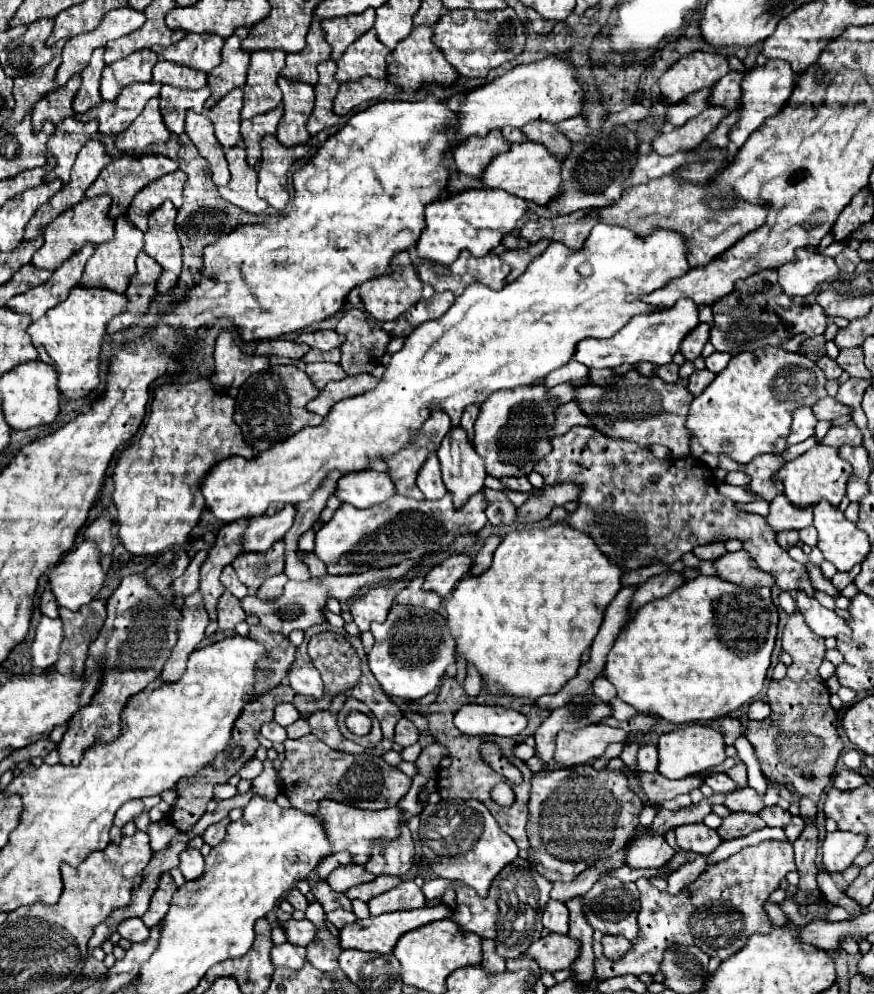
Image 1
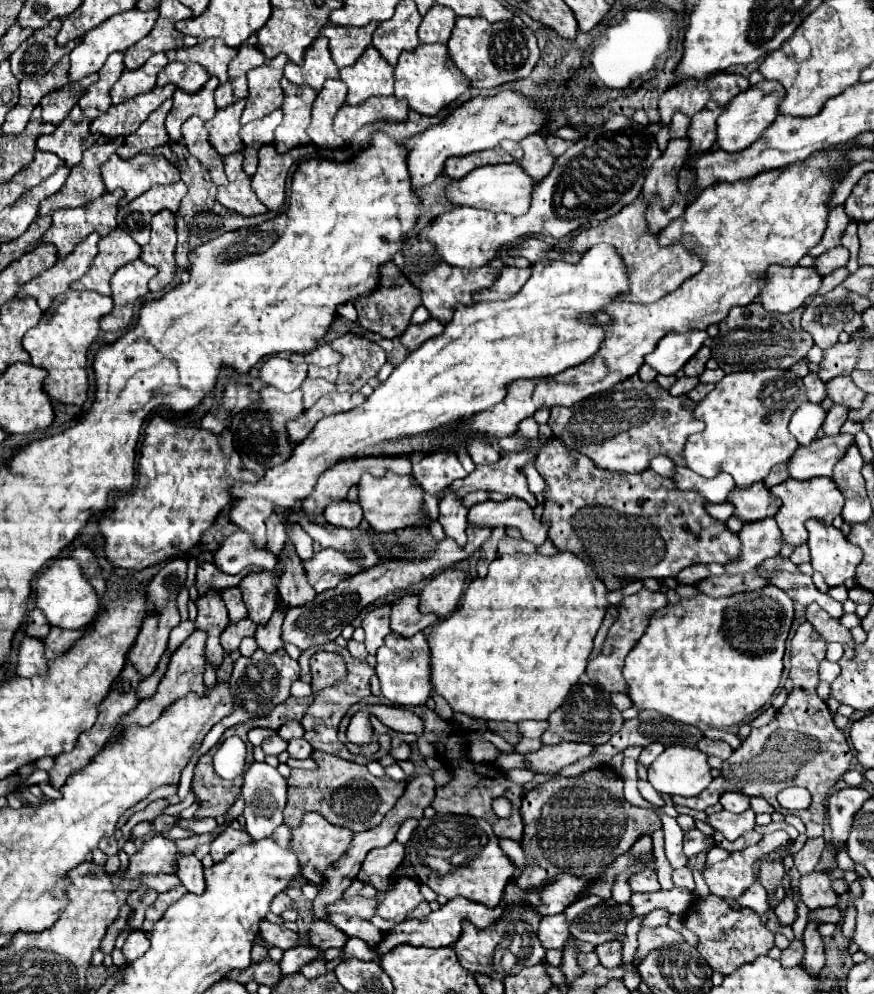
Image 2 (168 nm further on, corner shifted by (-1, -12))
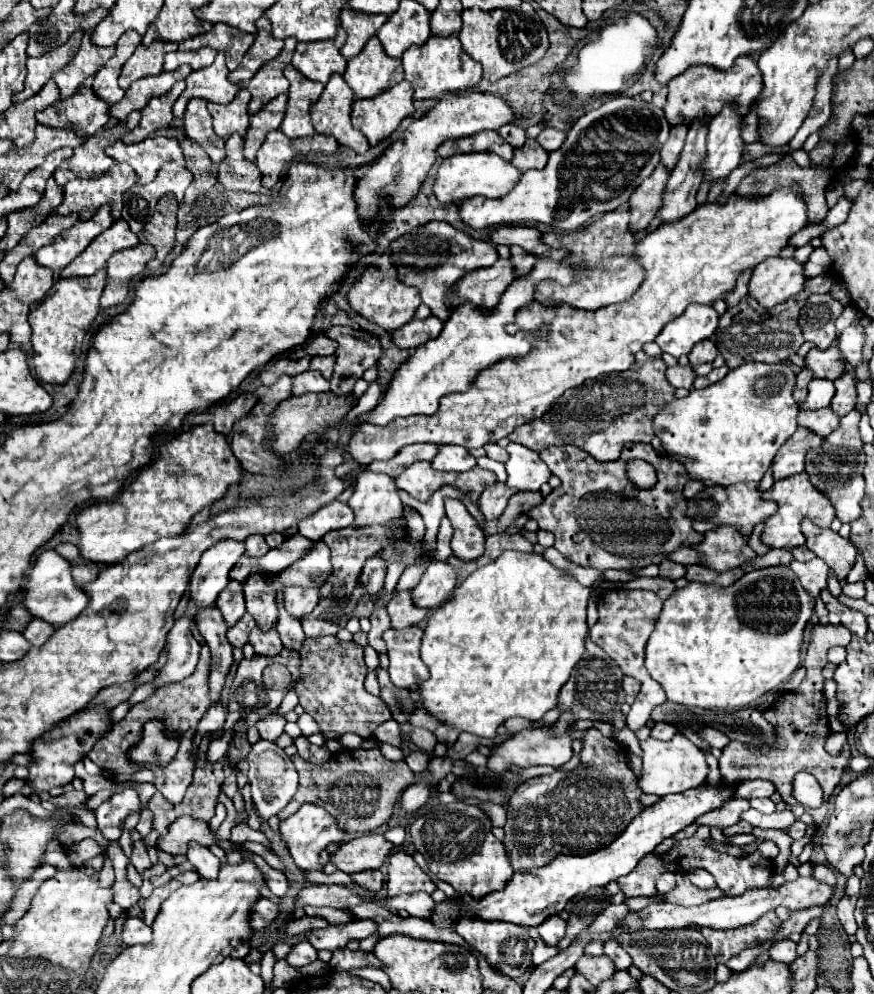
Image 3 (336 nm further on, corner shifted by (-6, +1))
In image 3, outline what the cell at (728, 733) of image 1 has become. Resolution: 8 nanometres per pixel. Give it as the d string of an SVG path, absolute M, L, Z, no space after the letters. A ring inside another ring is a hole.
M705 728L705 730L701 730L701 738L707 740L713 748L719 748L719 750L723 750L723 748L729 744L729 738L727 738L721 730L715 730L715 728Z

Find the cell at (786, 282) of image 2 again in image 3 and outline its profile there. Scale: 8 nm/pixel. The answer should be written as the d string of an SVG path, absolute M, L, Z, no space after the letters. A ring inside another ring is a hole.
M765 258L751 276L749 296L757 298L765 308L773 308L805 288L803 264L795 258Z

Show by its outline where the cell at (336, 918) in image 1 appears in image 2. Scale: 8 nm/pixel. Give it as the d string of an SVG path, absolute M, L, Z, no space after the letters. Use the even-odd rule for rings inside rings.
M312 921L310 923L310 929L308 929L308 943L310 945L314 945L314 947L318 947L318 949L328 949L328 947L338 947L338 949L342 949L344 947L344 943L342 943L342 939L344 939L344 943L346 943L346 935L340 931L340 929L336 929L334 925L330 925L330 923L324 923L324 921Z

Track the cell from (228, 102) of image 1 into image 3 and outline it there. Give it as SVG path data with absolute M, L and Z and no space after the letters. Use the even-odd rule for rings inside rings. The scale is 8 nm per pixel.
M241 88L233 102L221 106L221 104L209 104L209 112L213 116L213 128L217 136L229 138L231 134L245 136L249 128L249 116L247 116L247 104L251 100L251 94L247 88Z

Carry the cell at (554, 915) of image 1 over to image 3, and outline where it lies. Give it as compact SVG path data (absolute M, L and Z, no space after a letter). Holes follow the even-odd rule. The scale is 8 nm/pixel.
M557 914L553 918L541 922L541 926L537 926L541 940L549 946L557 946L557 942L565 936L565 928L567 928L567 922Z

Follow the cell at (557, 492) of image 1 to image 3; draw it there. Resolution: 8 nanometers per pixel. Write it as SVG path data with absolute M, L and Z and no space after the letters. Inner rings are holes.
M501 532L501 534L495 534L495 536L489 536L487 538L487 548L485 548L485 554L481 558L477 558L477 564L479 566L485 566L489 562L493 562L501 552L505 550L521 550L521 552L531 552L533 550L533 544L523 538L521 534L509 534L509 532Z

